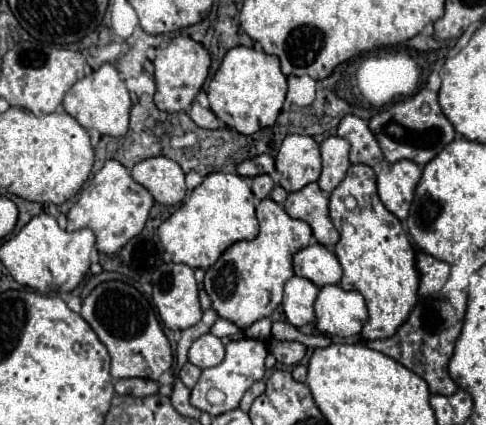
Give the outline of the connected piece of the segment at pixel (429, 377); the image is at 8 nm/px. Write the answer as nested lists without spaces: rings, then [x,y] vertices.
[[[442,295],[422,297],[418,299],[416,307],[410,311],[408,321],[392,337],[382,341],[366,341],[366,347],[396,359],[406,369],[420,375],[428,383],[432,395],[452,395],[458,387],[448,375],[448,363],[454,355],[454,345],[460,335],[460,329],[462,329],[462,319],[458,317],[454,305],[446,297]]]

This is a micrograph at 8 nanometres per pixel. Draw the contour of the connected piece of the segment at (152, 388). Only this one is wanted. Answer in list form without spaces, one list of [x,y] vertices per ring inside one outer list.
[[[120,379],[114,385],[118,395],[134,395],[134,397],[148,397],[158,393],[158,383],[150,379]]]

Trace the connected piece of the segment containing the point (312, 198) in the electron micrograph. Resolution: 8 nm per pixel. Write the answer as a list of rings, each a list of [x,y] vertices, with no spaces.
[[[310,183],[298,193],[290,193],[284,201],[284,211],[294,219],[306,221],[320,245],[334,247],[338,243],[340,235],[328,217],[328,195],[318,187],[318,183]]]

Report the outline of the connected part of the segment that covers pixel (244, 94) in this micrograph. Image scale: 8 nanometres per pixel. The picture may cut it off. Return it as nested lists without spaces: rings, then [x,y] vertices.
[[[252,47],[230,49],[210,81],[208,99],[210,111],[242,135],[252,135],[264,127],[272,127],[286,99],[286,75],[280,69],[278,57],[260,53]]]

